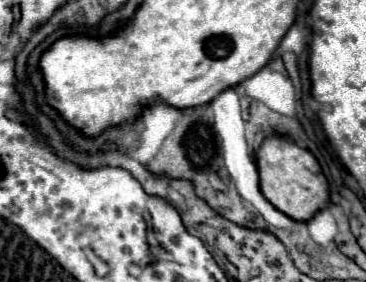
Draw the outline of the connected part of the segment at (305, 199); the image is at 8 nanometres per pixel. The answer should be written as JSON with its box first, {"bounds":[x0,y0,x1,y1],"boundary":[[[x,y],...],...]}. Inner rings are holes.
{"bounds":[256,135,328,221],"boundary":[[[270,135],[262,141],[256,153],[262,195],[284,215],[296,221],[308,221],[318,209],[328,203],[328,181],[320,171],[316,157],[308,149],[300,149],[294,141],[280,135]]]}

